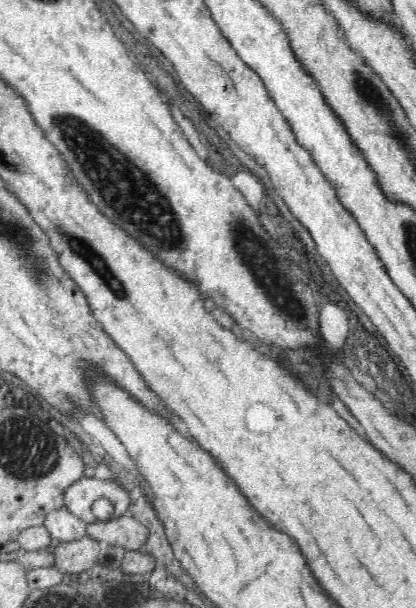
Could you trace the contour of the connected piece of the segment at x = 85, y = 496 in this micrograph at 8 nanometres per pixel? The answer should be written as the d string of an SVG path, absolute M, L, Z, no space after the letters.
M84 476L64 492L64 508L89 525L97 521L92 511L95 501L108 499L115 508L112 517L119 518L128 513L131 503L129 493L124 488L115 479L99 480Z

